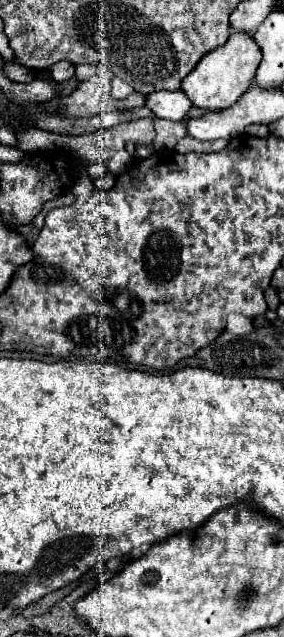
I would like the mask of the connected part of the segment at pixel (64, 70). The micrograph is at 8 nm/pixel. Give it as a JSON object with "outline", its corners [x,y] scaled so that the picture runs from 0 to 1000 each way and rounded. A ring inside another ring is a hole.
{"outline":[[[204,96],[176,111],[183,111],[183,121],[197,127],[232,127],[232,124],[246,124],[261,118],[261,102],[239,99],[239,96]]]}

